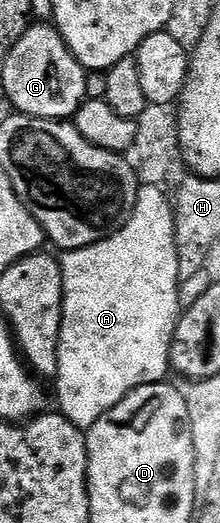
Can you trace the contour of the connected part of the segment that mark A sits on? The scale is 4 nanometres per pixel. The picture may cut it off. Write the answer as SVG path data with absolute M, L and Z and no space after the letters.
M142 184L138 191L134 214L121 231L115 232L114 235L106 237L97 244L91 244L87 248L66 250L59 260L63 275L63 318L59 336L59 375L54 378L53 385L55 385L56 395L59 396L58 412L62 413L64 417L68 417L78 429L86 431L93 427L93 423L97 423L97 419L101 419L101 415L105 415L113 407L117 407L117 403L121 403L121 399L125 399L125 395L129 395L129 391L142 385L160 384L166 378L163 376L171 369L171 344L175 338L175 328L179 325L181 316L181 304L179 305L181 278L178 275L174 206L170 196L159 185Z

